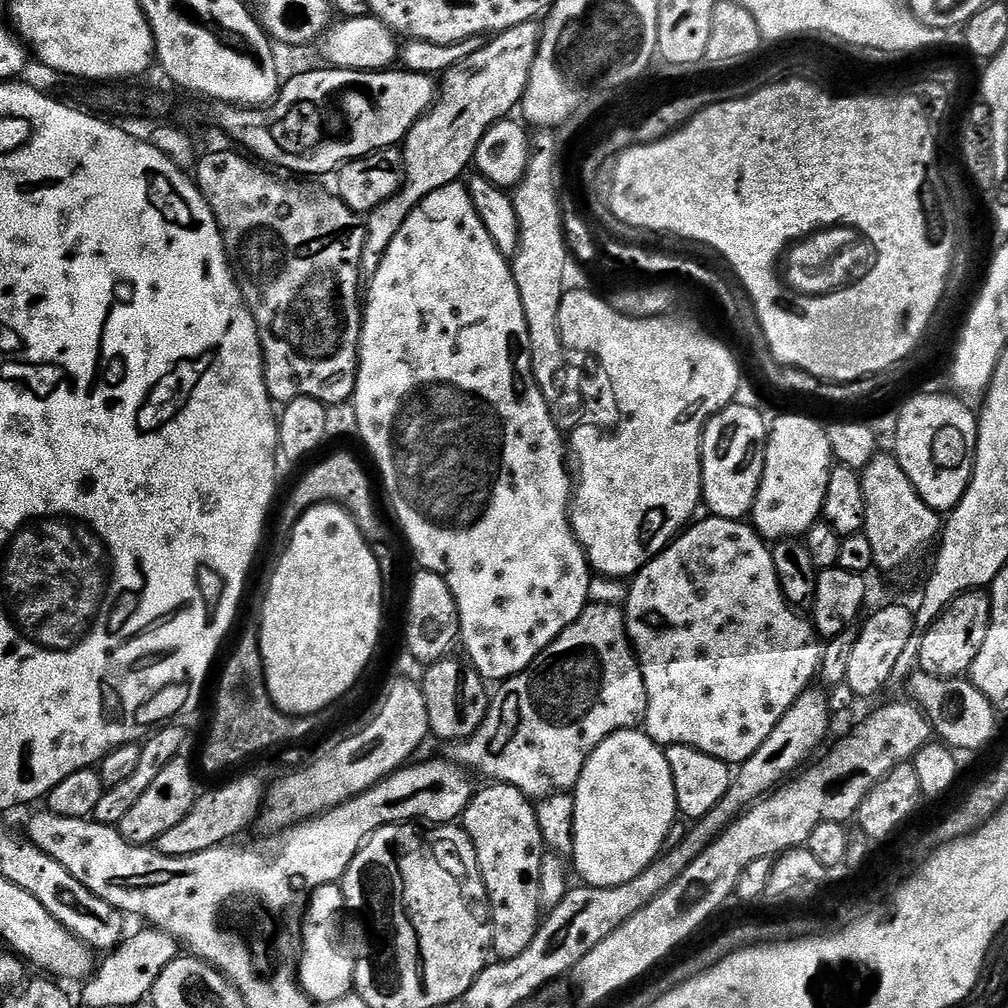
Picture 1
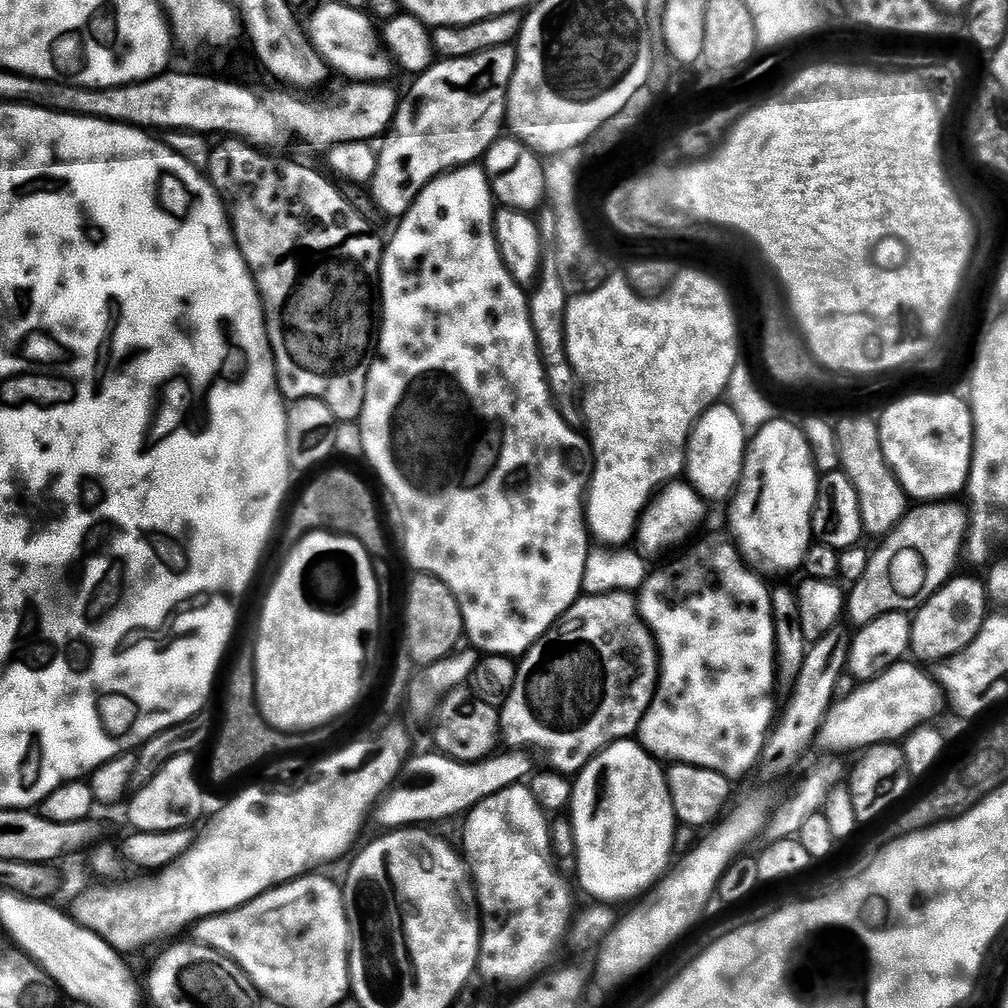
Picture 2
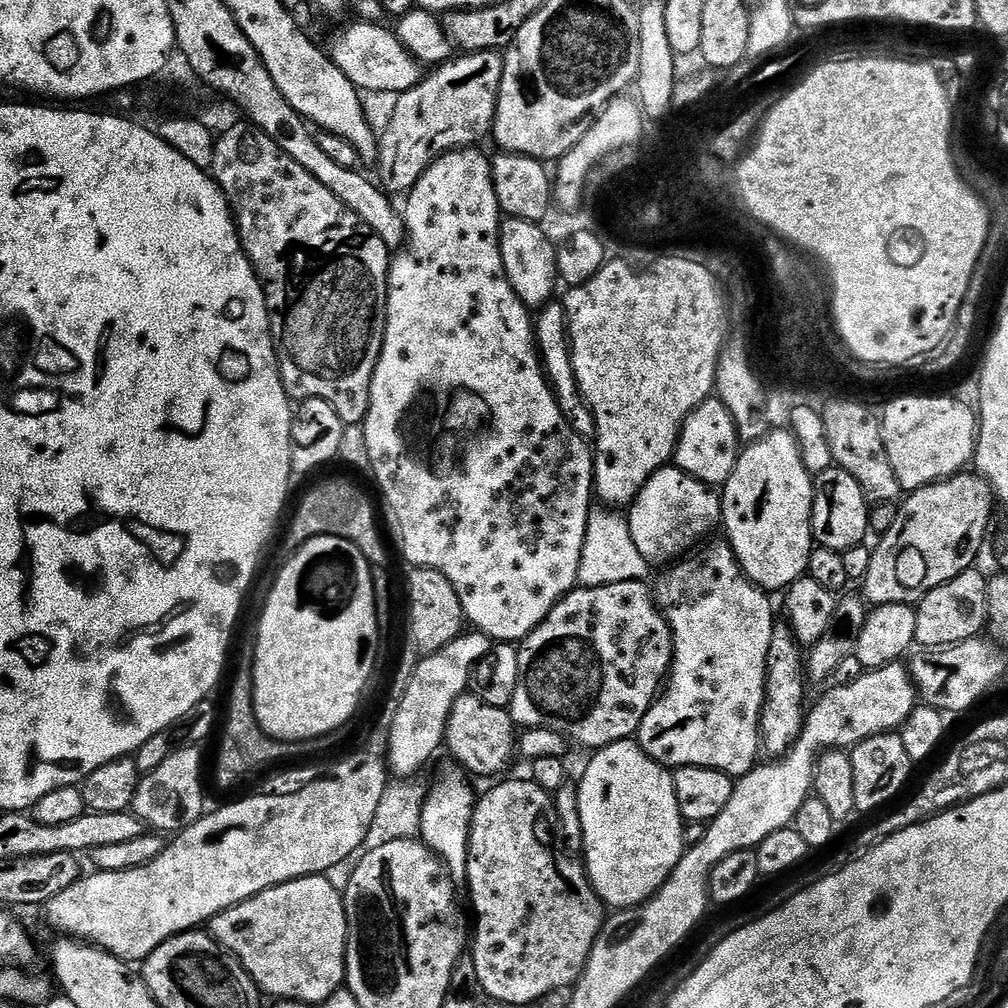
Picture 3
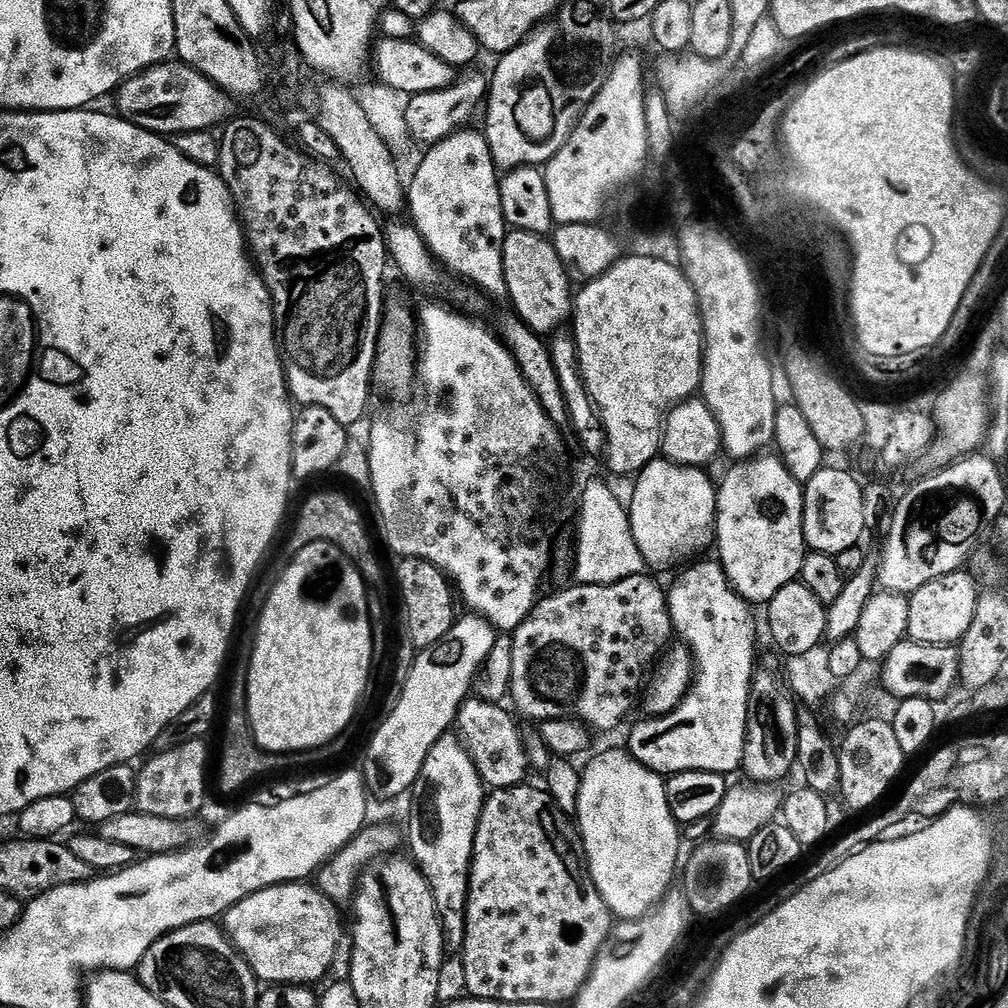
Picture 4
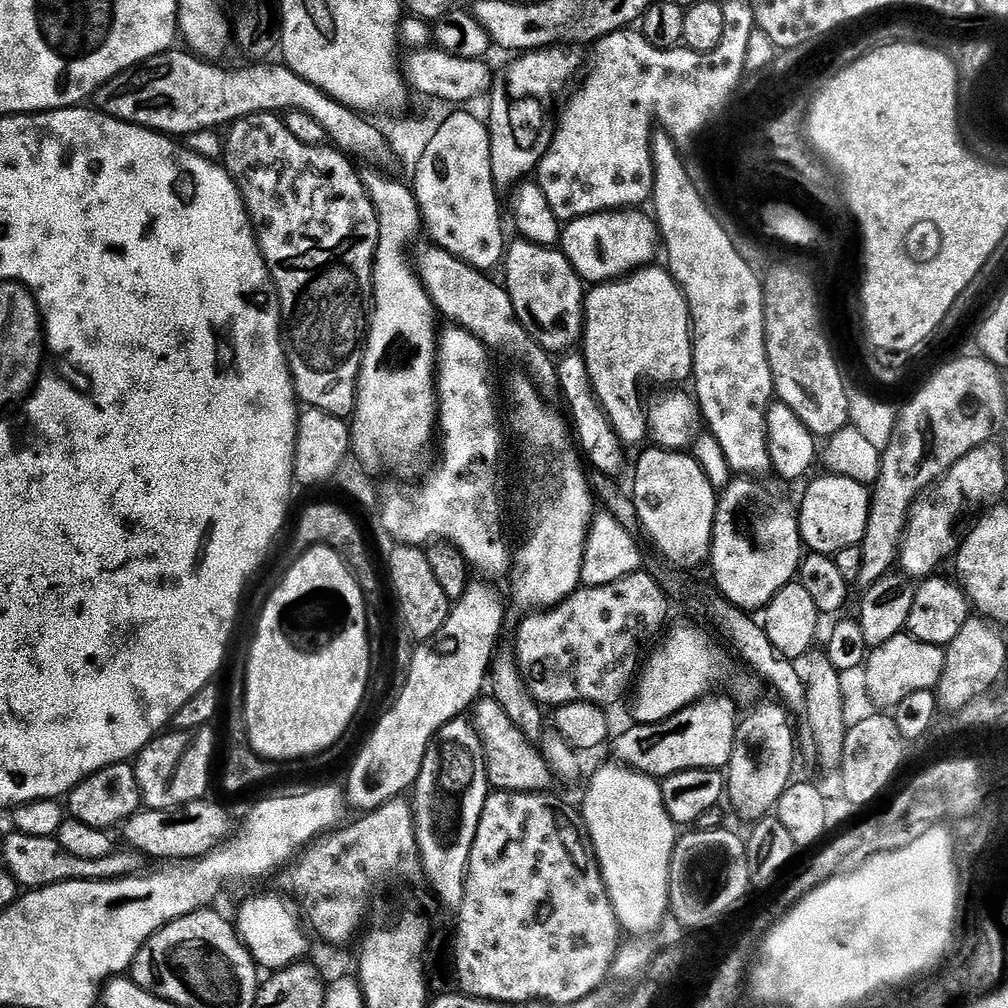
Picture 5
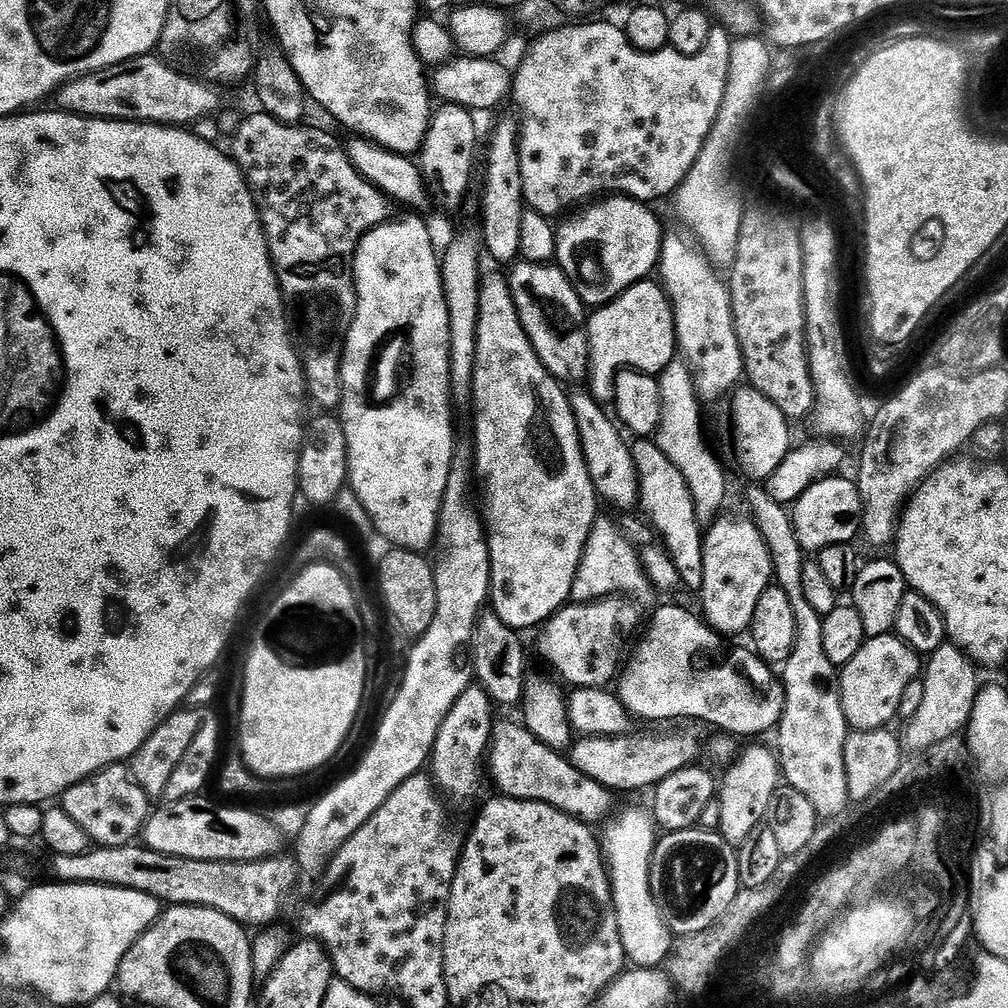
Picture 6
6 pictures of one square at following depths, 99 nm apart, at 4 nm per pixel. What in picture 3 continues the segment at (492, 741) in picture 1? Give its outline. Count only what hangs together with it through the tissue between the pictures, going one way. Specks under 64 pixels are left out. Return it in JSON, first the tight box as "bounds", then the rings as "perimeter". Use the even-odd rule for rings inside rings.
{"bounds":[510,580,672,750],"perimeter":[[[631,580],[630,582],[614,582],[610,586],[601,588],[582,588],[564,596],[550,610],[550,614],[532,631],[519,645],[520,680],[514,690],[513,700],[510,705],[513,724],[521,729],[545,728],[562,734],[573,745],[581,744],[584,748],[599,750],[607,744],[616,744],[619,740],[627,740],[635,737],[640,730],[642,718],[652,709],[662,692],[662,685],[669,675],[672,667],[672,631],[664,620],[664,614],[656,606],[656,597],[653,589],[643,580]]]}

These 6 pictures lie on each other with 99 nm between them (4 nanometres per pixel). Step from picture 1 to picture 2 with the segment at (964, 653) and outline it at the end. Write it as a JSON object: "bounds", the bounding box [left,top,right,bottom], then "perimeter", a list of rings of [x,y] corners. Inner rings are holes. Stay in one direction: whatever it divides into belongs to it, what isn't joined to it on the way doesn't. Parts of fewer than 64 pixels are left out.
{"bounds":[911,576,990,662],"perimeter":[[[960,576],[948,580],[934,595],[929,597],[911,617],[912,646],[911,655],[917,661],[936,660],[943,662],[951,656],[964,652],[984,625],[984,619],[990,614],[990,597],[983,579],[975,580],[972,576]]]}

